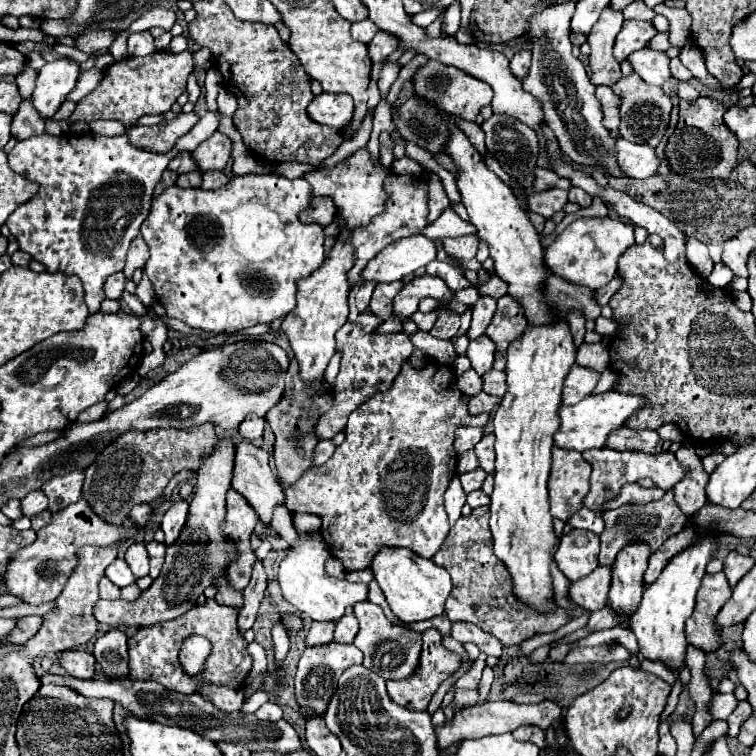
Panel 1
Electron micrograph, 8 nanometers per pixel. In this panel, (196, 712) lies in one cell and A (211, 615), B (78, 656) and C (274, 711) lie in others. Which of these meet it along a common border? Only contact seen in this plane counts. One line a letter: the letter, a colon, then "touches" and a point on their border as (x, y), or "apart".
A: touches (162, 684)
B: touches (78, 678)
C: touches (264, 720)

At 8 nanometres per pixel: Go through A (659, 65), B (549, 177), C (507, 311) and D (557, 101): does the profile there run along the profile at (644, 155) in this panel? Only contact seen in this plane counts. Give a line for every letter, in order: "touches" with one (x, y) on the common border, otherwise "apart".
A: apart
B: apart
C: apart
D: touches (616, 157)

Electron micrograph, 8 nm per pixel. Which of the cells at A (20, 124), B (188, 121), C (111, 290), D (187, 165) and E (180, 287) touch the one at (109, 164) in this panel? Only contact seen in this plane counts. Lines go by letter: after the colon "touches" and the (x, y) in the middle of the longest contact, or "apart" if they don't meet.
A: touches (31, 137)
B: touches (155, 151)
C: touches (106, 280)
D: touches (176, 155)
E: touches (147, 215)

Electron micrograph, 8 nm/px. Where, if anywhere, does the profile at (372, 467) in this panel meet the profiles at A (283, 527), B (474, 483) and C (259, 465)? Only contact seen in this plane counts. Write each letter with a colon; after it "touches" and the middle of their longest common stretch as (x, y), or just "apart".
A: touches (287, 509)
B: touches (461, 485)
C: touches (284, 495)

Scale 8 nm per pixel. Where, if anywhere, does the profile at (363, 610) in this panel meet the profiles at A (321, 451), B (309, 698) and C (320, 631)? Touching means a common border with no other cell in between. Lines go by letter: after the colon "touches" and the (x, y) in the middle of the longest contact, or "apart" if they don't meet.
A: apart
B: touches (360, 651)
C: apart

